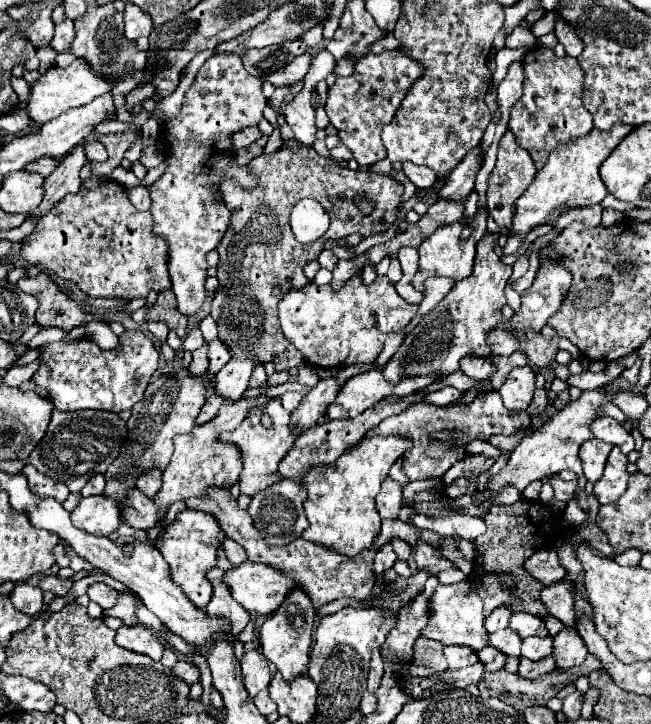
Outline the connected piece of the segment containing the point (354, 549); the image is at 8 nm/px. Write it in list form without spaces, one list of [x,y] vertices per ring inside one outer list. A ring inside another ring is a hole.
[[[398,436],[363,438],[355,450],[342,454],[333,466],[313,468],[303,480],[303,486],[307,488],[303,506],[309,520],[303,538],[345,556],[357,556],[365,548],[371,548],[381,532],[381,516],[375,508],[375,496],[393,462],[397,462],[409,448],[411,442]]]

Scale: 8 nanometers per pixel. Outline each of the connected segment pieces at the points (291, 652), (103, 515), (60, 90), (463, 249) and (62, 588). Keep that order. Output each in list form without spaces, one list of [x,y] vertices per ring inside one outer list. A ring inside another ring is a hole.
[[[293,588],[287,594],[287,600],[283,600],[283,604],[273,614],[269,614],[269,618],[261,624],[259,640],[263,646],[263,656],[277,666],[277,670],[283,674],[285,680],[293,680],[295,676],[307,670],[313,622],[315,622],[315,606],[311,604],[311,598],[301,588]]]
[[[109,496],[81,498],[77,508],[71,512],[73,524],[93,536],[111,536],[119,528],[119,506]]]
[[[75,58],[71,66],[67,68],[59,68],[59,66],[53,66],[49,68],[49,72],[45,76],[41,76],[37,82],[31,84],[31,94],[29,94],[29,100],[27,100],[27,110],[29,110],[29,116],[39,122],[39,124],[45,124],[47,120],[53,120],[55,116],[71,110],[71,108],[79,108],[79,106],[85,106],[89,104],[91,100],[95,100],[97,96],[103,96],[103,94],[109,94],[119,82],[125,82],[129,78],[135,76],[135,68],[131,68],[131,64],[125,66],[123,74],[119,76],[119,80],[111,80],[111,78],[105,78],[105,76],[99,76],[91,70],[91,66],[87,66],[87,60],[83,58]]]
[[[477,208],[475,216],[471,218],[465,218],[461,222],[453,222],[453,224],[447,224],[447,226],[441,226],[437,228],[435,234],[431,234],[419,248],[419,270],[417,274],[413,276],[413,286],[417,290],[423,292],[423,282],[425,278],[429,276],[449,276],[449,278],[455,278],[455,280],[463,280],[471,274],[473,270],[473,260],[475,260],[475,244],[487,234],[487,218],[489,218],[489,212],[487,208]],[[463,228],[471,228],[471,236],[469,238],[463,238],[461,232]]]
[[[58,575],[47,576],[41,582],[41,590],[53,590],[57,596],[67,594],[71,586],[72,582],[70,580],[61,579]]]

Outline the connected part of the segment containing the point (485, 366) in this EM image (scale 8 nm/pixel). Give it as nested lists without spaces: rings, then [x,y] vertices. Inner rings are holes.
[[[463,358],[461,372],[475,380],[483,380],[483,378],[491,376],[491,372],[495,372],[495,368],[491,366],[489,358]]]

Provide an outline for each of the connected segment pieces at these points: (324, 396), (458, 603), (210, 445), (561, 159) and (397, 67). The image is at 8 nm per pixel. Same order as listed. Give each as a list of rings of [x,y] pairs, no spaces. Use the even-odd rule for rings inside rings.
[[[355,364],[349,368],[341,368],[333,378],[319,380],[319,384],[311,388],[311,392],[303,398],[299,408],[291,412],[291,426],[297,426],[301,432],[317,426],[317,420],[327,412],[327,406],[335,400],[345,380],[367,370],[371,370],[371,364]]]
[[[461,580],[457,584],[439,584],[431,604],[429,604],[431,616],[427,628],[421,630],[423,636],[431,640],[439,640],[445,646],[471,646],[473,650],[481,650],[489,644],[489,634],[485,630],[485,614],[483,614],[483,602],[479,600],[479,594],[475,588],[471,588],[469,580]]]
[[[259,396],[255,400],[239,400],[239,402],[227,402],[223,404],[223,408],[219,410],[217,418],[213,418],[211,422],[203,424],[203,426],[195,426],[189,434],[183,436],[175,436],[175,452],[173,458],[169,462],[169,466],[163,470],[163,486],[161,490],[153,496],[153,502],[157,506],[157,510],[167,510],[173,502],[177,500],[187,500],[187,498],[195,498],[195,496],[205,496],[207,488],[231,488],[237,480],[239,480],[239,472],[241,472],[241,458],[237,448],[233,446],[225,446],[217,440],[217,436],[221,432],[232,432],[243,422],[243,418],[247,416],[247,410],[259,404],[269,402],[269,396]]]
[[[615,124],[609,132],[599,132],[597,128],[593,128],[591,134],[553,150],[549,154],[547,164],[537,172],[531,186],[517,200],[515,216],[509,226],[509,236],[507,236],[503,254],[517,254],[525,236],[531,230],[547,224],[553,210],[557,208],[571,210],[571,208],[585,208],[585,206],[599,204],[607,196],[607,188],[599,176],[599,166],[631,130],[633,126],[627,126],[627,124]]]
[[[383,52],[369,54],[357,60],[355,72],[347,78],[337,78],[327,90],[327,116],[337,128],[343,144],[353,152],[353,158],[361,164],[375,164],[387,158],[387,150],[381,142],[383,126],[393,118],[401,100],[407,94],[407,88],[423,74],[423,68],[403,52]]]

